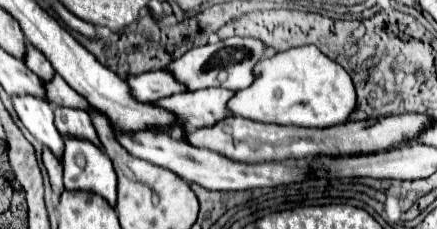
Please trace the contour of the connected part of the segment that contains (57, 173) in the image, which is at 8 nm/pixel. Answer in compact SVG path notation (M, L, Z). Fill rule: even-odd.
M43 148L43 164L49 172L51 178L51 188L53 188L53 200L59 200L59 194L63 194L65 186L63 186L63 166L61 162L51 154L51 150Z

